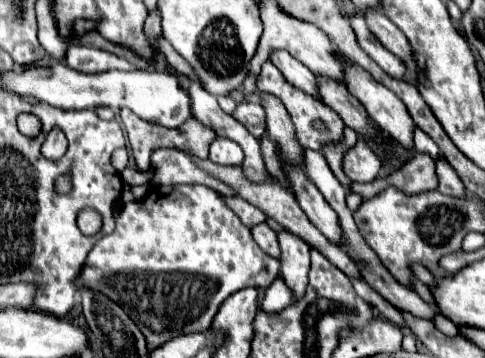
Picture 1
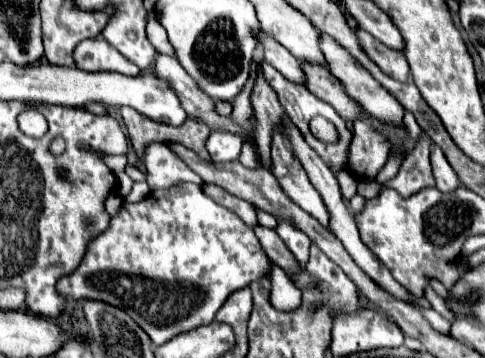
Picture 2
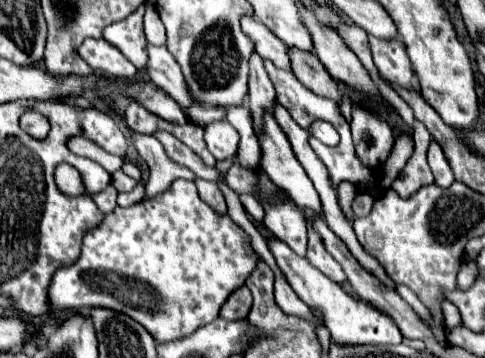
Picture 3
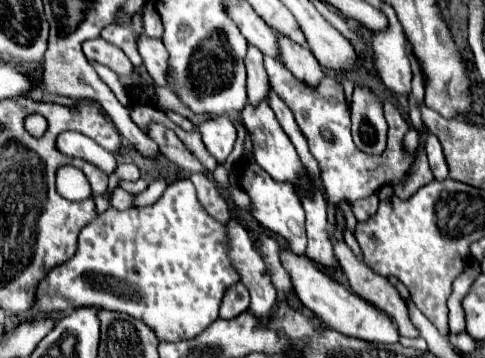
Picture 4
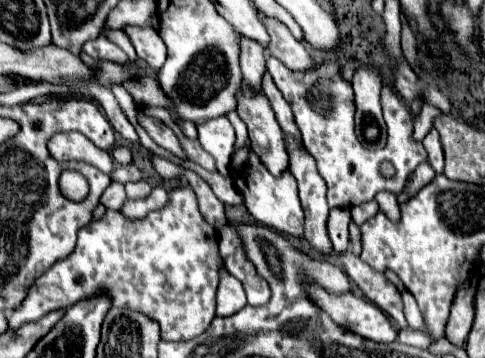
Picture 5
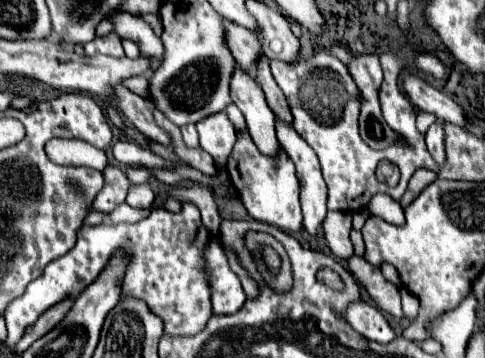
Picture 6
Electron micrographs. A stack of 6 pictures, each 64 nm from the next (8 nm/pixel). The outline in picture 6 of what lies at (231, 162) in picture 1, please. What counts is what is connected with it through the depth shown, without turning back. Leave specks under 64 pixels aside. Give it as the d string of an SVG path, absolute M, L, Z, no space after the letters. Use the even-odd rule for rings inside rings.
M218 112L218 114L212 114L204 120L200 120L196 124L196 128L200 134L202 150L206 150L214 158L218 170L224 172L226 160L236 142L236 132L234 132L232 122L228 120L228 116L224 112Z

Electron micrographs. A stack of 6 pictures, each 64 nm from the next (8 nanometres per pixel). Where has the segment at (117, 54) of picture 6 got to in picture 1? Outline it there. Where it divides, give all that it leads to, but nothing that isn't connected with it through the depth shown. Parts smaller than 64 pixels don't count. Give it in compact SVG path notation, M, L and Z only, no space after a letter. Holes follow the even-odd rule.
M82 46L68 48L66 64L70 68L76 68L78 72L88 72L88 74L108 72L108 70L134 70L130 62L118 58L116 54L96 48L82 48Z

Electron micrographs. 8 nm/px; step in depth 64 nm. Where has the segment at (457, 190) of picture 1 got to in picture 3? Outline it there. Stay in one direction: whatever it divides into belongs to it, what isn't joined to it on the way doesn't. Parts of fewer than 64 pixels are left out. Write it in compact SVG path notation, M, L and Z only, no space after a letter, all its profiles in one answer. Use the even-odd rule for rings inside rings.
M434 140L430 142L430 148L428 148L428 164L432 168L436 184L440 188L450 188L450 184L454 182L454 172L448 166L448 160L444 158L444 152L440 150L440 146Z

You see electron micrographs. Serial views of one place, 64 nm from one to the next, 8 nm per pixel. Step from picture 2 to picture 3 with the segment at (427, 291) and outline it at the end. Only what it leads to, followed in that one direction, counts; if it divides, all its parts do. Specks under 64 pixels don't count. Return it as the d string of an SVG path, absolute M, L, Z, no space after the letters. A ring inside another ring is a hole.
M444 300L444 304L442 304L442 316L444 316L444 322L446 322L448 328L454 328L462 322L458 308L454 304L450 304L448 300Z

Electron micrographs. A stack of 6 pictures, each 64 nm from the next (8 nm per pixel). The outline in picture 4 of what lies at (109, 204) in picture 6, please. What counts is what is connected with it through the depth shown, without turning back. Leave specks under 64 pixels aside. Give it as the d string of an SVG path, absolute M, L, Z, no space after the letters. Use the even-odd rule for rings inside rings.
M116 188L116 190L112 192L112 206L114 206L116 210L126 210L126 208L130 208L130 206L132 206L132 200L134 200L134 196L128 194L128 192L124 192L122 188Z

